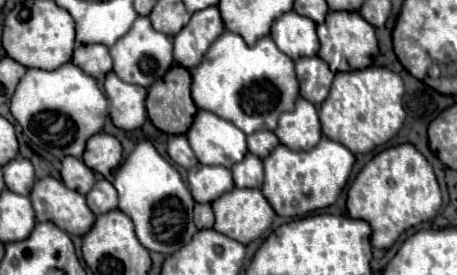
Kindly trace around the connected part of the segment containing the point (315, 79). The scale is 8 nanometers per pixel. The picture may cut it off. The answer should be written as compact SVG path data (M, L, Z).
M317 55L297 59L295 73L299 79L301 97L311 101L315 107L319 107L325 101L325 97L329 95L329 87L331 87L335 73L329 71L329 65Z

